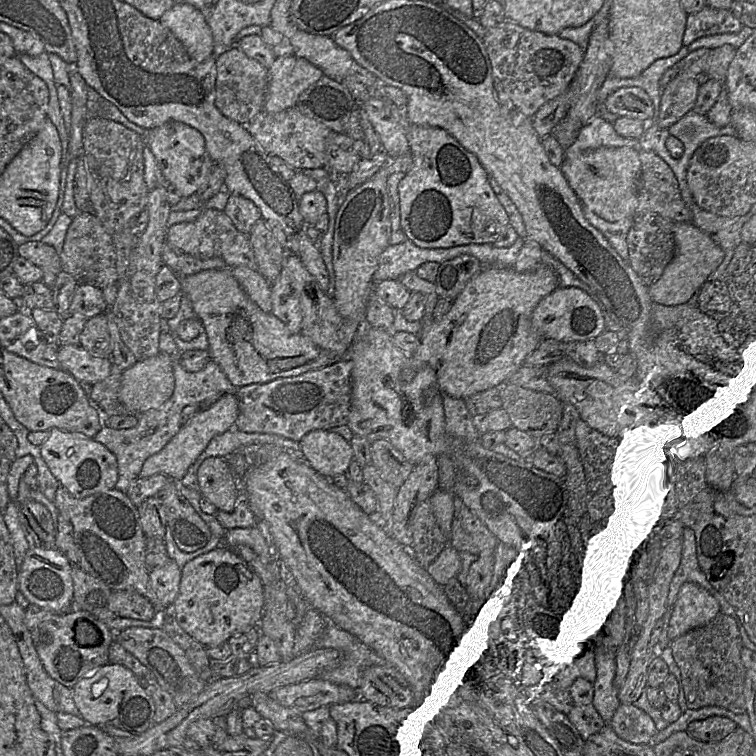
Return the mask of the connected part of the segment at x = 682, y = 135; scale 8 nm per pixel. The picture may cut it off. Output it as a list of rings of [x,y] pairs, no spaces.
[[[693,110],[689,111],[680,120],[671,125],[667,131],[670,136],[676,137],[684,145],[685,164],[689,164],[689,160],[693,152],[707,139],[731,132],[733,127],[728,125],[720,128],[711,123],[707,115],[700,115]]]

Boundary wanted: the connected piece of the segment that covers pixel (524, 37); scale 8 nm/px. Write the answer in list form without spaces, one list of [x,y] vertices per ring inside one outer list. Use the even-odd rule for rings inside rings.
[[[506,19],[495,27],[486,29],[482,40],[490,59],[497,100],[502,108],[529,117],[545,103],[567,91],[584,57],[584,50],[570,40],[532,31]]]

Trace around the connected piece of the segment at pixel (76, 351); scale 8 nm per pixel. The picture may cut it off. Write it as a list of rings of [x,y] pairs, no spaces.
[[[58,345],[60,369],[72,375],[85,386],[106,379],[112,371],[112,362],[89,354],[77,345]]]

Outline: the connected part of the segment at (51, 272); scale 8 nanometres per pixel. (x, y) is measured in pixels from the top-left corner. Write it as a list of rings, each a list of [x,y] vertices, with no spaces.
[[[26,242],[18,245],[19,257],[24,258],[43,271],[43,283],[50,288],[54,285],[57,276],[62,271],[60,255],[54,247],[38,242]]]

